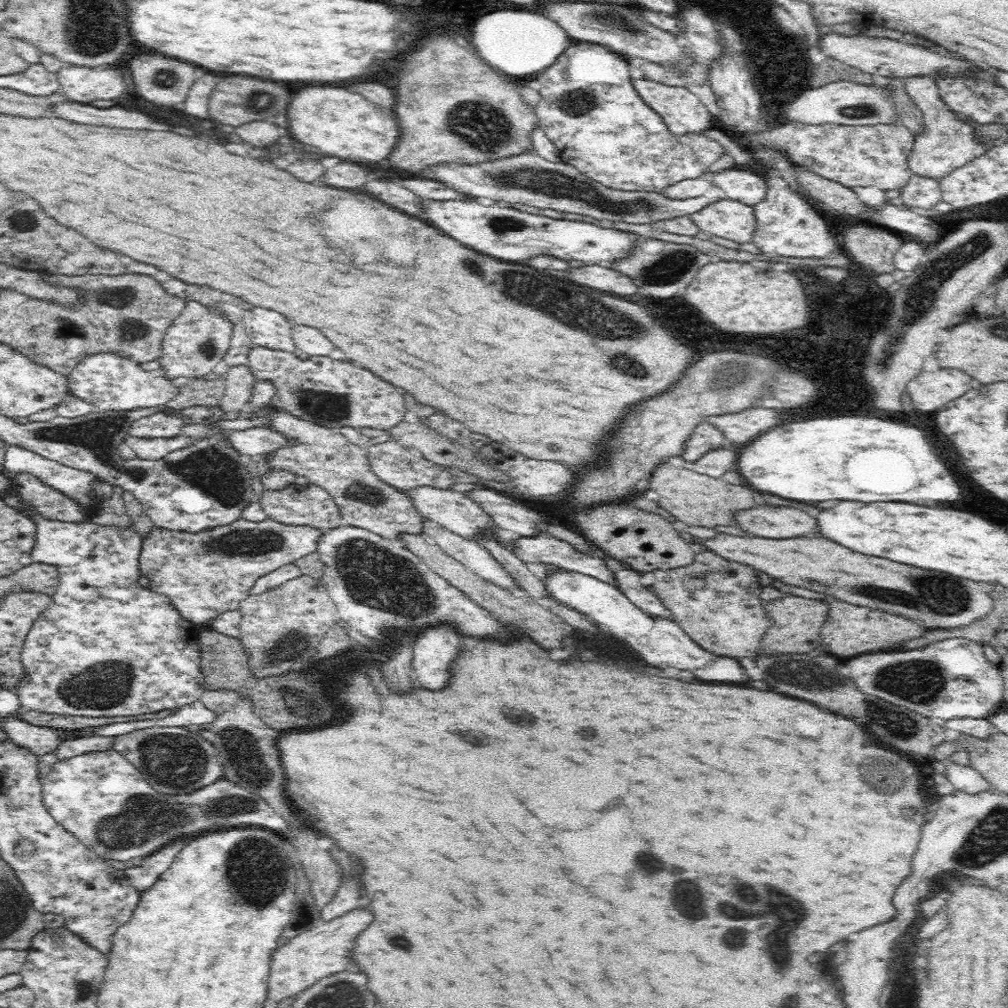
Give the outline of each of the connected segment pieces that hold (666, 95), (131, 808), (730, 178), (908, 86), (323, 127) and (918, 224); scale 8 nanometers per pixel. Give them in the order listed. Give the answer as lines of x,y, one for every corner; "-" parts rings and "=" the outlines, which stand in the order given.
635,74
631,79
634,92
639,96
642,103
646,104
651,111
654,111
666,126
666,131
673,135
684,135
697,133
705,128
712,127
712,115
702,105
702,101
694,93
680,85
667,85
654,82
=
100,750
96,752
86,752
78,756
59,760
56,764
50,767
50,771
44,775
42,782
42,794
43,805
46,810
60,823
67,832
71,832
86,848
91,849
96,854
100,855
100,858
104,860
116,860
116,862
126,862
131,858
146,858
146,856
153,855
154,852
169,846
170,844
177,843
178,840
186,840
187,842
192,839
196,839
200,835
209,834
210,832
220,831
244,831
246,828
257,828
258,830
270,830
277,834
286,834
286,830
290,830
286,821
278,814
274,812
274,808
271,808
263,798
238,786
233,781
226,780
224,777
217,781
211,782
207,785
202,785
200,788
194,789
186,794
162,794
158,792
146,779
142,776
138,770
134,768
133,764
123,755
115,750
=
741,168
723,170
714,174
712,183
726,194
727,199
748,207
753,208
767,198
765,179
=
918,73
903,76
901,81
904,92
919,108
923,117
922,132
915,134
911,152
906,156
906,169
910,169
913,176
937,181
985,153
986,147
976,145
971,128
961,120
955,120
956,114
947,110
938,98
932,76
=
340,86
300,88
286,108
288,132
304,144
316,146
330,156
360,156
366,160
384,160
398,140
398,128
388,108
368,104
362,96
=
888,201
882,202
878,206
866,205
864,215
867,223
889,229
893,233
907,232
918,238
926,238
928,242
940,240
941,236
947,232
938,230
938,226
931,216
914,213

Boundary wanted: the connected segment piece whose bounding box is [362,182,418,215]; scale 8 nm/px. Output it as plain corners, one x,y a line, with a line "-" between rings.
366,182
362,186
362,192
380,200
382,204
388,204
392,208
398,208
406,214
417,215
418,212
418,201
414,193
410,192
408,189
405,189
400,184
392,182
386,184
385,182

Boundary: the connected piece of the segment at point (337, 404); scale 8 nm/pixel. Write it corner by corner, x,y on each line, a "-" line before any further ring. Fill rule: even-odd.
250,342
248,352
246,352
245,367
253,376
255,384
252,386
250,400
247,402
246,420
254,422
262,415
268,414
271,409
281,411
290,417
308,421
331,430
336,430
341,426
351,426
358,430
368,426
375,429
389,429
403,420
407,412
404,407
402,390
388,384
379,376
358,368
353,363
332,360
329,357
310,357
309,359
299,359
294,352
285,350
269,349

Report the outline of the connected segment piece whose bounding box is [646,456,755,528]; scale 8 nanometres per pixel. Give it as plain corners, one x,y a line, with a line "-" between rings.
680,456
662,458
647,479
647,488
658,496
656,504
671,514
674,520
680,520
690,526
728,526
731,524
731,512
736,509
753,507
752,490
745,485
728,484
719,477
712,478
698,474
690,468
692,464
682,462

